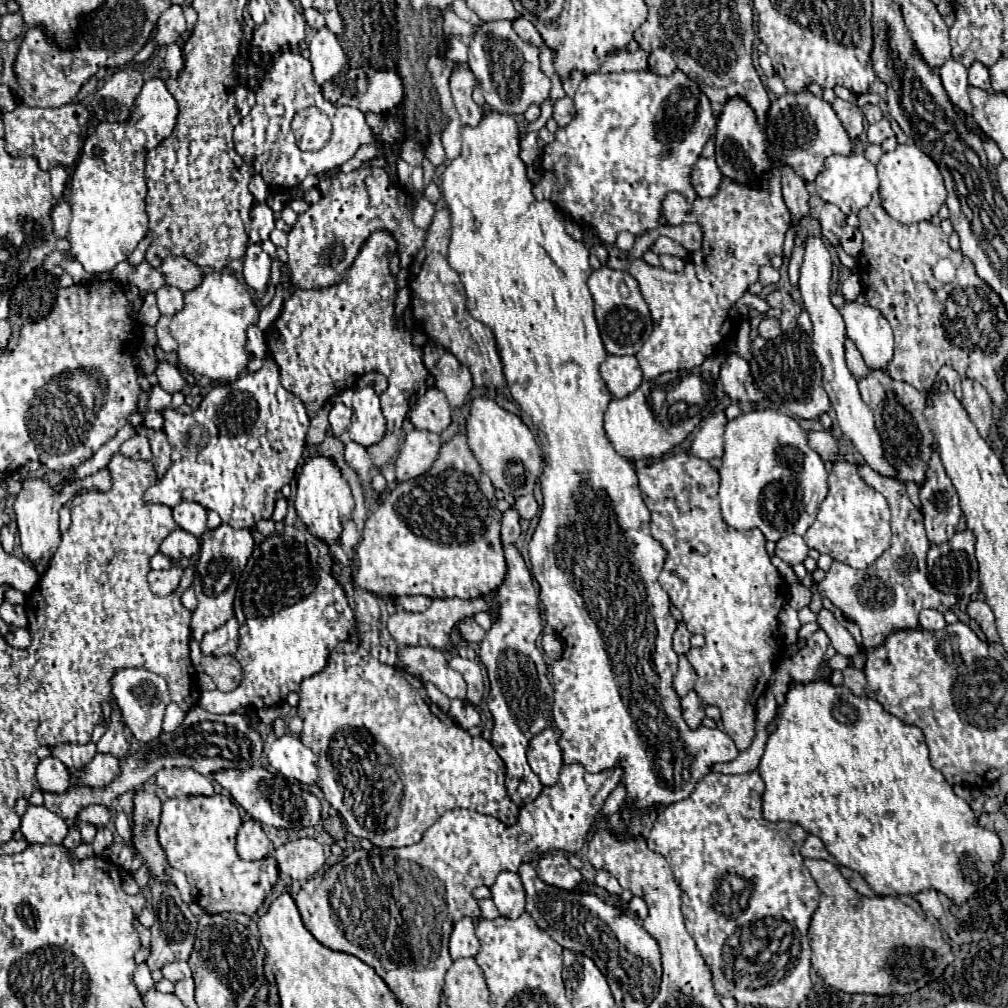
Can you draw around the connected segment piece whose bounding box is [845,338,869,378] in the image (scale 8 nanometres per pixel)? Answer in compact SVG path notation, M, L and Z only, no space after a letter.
M849 338L845 340L845 354L847 354L847 366L849 366L849 370L853 372L855 378L861 378L861 376L865 376L869 372L869 368L863 362L861 352L857 350L857 346Z

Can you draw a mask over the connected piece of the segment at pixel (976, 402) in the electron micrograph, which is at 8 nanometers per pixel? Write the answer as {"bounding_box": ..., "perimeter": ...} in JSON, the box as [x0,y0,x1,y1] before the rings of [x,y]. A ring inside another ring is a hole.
{"bounding_box":[963,380,993,438],"perimeter":[[[963,380],[963,408],[967,410],[971,422],[977,426],[979,434],[987,438],[993,424],[993,402],[989,392],[975,380]]]}

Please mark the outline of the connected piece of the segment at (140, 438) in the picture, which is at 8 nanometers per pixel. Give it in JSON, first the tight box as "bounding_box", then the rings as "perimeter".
{"bounding_box":[121,434,151,460],"perimeter":[[[135,434],[135,436],[129,438],[127,442],[123,442],[121,454],[129,456],[129,458],[135,458],[135,460],[149,460],[149,458],[151,458],[151,448],[149,448],[147,436]]]}

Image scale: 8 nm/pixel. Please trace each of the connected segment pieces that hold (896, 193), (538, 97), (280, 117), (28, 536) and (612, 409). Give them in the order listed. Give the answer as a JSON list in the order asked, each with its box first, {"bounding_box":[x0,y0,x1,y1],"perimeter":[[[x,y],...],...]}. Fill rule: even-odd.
[{"bounding_box":[877,144,947,224],"perimeter":[[[901,144],[893,152],[885,152],[877,164],[877,174],[881,180],[879,194],[883,200],[883,208],[901,224],[931,220],[931,216],[939,212],[941,204],[947,198],[937,164],[915,144]]]},{"bounding_box":[469,20,551,114],"perimeter":[[[497,20],[497,22],[483,22],[479,26],[479,30],[471,36],[469,42],[469,68],[475,74],[475,78],[481,82],[481,90],[485,96],[485,102],[503,114],[523,114],[531,104],[541,106],[547,96],[549,96],[549,88],[551,88],[551,80],[541,72],[539,68],[539,48],[533,44],[523,42],[515,30],[511,28],[511,22],[505,20]]]},{"bounding_box":[235,52,373,190],"perimeter":[[[281,52],[273,62],[269,64],[259,88],[255,90],[257,104],[245,116],[237,126],[235,126],[235,150],[243,156],[247,164],[253,164],[255,171],[267,182],[271,190],[289,190],[301,184],[309,174],[313,176],[323,176],[327,170],[335,170],[343,162],[351,160],[359,146],[371,144],[373,134],[371,128],[365,122],[363,112],[351,106],[333,106],[321,96],[319,86],[315,84],[311,64],[297,52]],[[317,106],[323,110],[329,118],[333,118],[333,134],[331,140],[327,142],[325,148],[317,152],[301,152],[295,144],[295,140],[287,138],[291,130],[291,120],[293,114],[299,112],[299,108],[309,108]]]},{"bounding_box":[13,470,111,574],"perimeter":[[[99,470],[97,474],[87,476],[82,480],[73,480],[69,484],[65,484],[59,492],[55,492],[55,488],[51,484],[47,484],[45,480],[41,478],[27,478],[23,480],[23,488],[21,492],[17,494],[15,498],[15,504],[13,504],[13,512],[15,512],[15,522],[17,522],[17,528],[19,528],[19,538],[21,538],[21,550],[23,554],[27,554],[27,558],[31,558],[31,554],[37,554],[35,558],[31,558],[31,562],[35,564],[35,570],[39,574],[43,574],[61,542],[61,536],[59,536],[59,510],[63,504],[67,504],[81,488],[85,490],[101,490],[101,492],[107,492],[111,488],[111,476],[105,470]]]},{"bounding_box":[605,382,701,462],"perimeter":[[[645,382],[633,394],[621,400],[613,398],[605,412],[605,432],[617,454],[621,454],[629,462],[637,462],[645,458],[661,458],[677,444],[681,444],[687,438],[687,434],[701,422],[701,418],[687,418],[685,422],[675,422],[665,426],[663,420],[659,420],[659,416],[653,412],[649,394],[651,394],[651,382]]]}]

